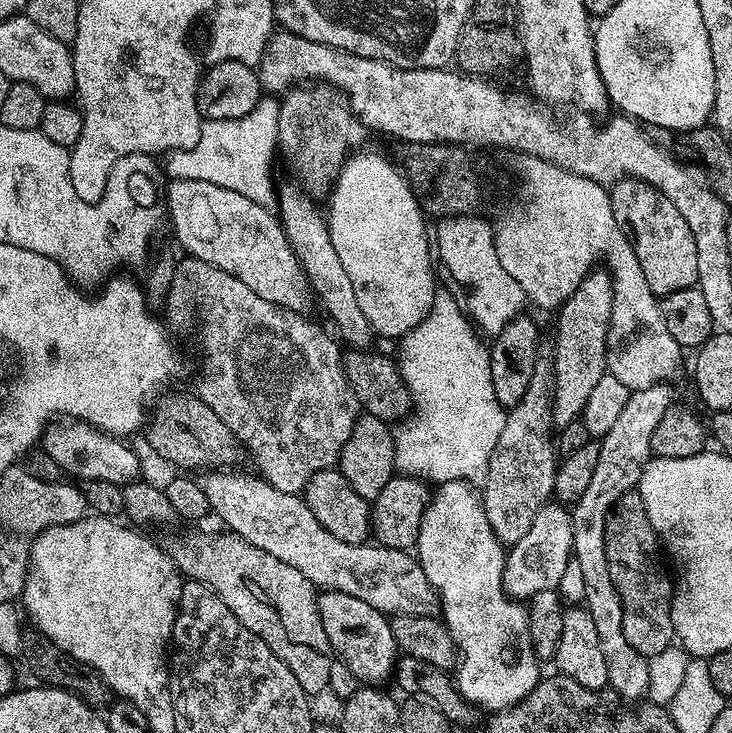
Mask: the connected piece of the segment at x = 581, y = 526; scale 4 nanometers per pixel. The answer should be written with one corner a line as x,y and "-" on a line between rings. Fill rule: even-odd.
668,382
650,384
646,388
635,389
629,395
622,414
618,414
614,426
610,426
610,430
599,441
598,466
591,481
586,485
586,490
582,490
582,498
578,498
570,508
572,554
578,560
585,586
582,604
588,609
590,618
594,618
594,627
598,630
598,643
602,646
602,654
606,658
608,688
624,702
640,702
645,699
650,682
649,657
638,654
638,650
630,646
626,634
622,634
622,602
618,598
614,578
610,578
610,566
606,558
608,525
613,515
612,507
631,488
633,491
639,485
642,470
652,456
650,440
654,430
666,414
667,408
674,404
672,386

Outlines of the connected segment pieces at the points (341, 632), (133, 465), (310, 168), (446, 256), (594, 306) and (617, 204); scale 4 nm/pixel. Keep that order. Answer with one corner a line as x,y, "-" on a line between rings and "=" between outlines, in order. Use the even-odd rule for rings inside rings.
321,591
316,598
318,618
322,618
322,630
330,638
335,659
341,660
364,686
384,686
393,679
398,659
396,639
389,617
374,610
362,598
353,598
341,592
=
56,422
45,427
42,437
42,448
58,462
64,474
80,482
114,482
121,486
141,479
140,460
132,448
127,448
123,439
101,432
90,424
83,422
=
316,82
311,86
295,86
283,93
278,114
279,145
292,155
292,164
300,175
299,183
309,197
327,197
330,185
343,166
352,139
362,132
362,125
348,104
348,97
338,88
=
483,215
474,216
445,216
439,221
436,232
434,228
434,252
435,255
444,262
448,272
453,278
464,287
465,296
462,296
462,304
466,309
473,325
481,333
495,334
502,331
515,316
521,315
525,311
526,297
522,286
506,274
502,262
498,262
498,250
496,249
496,238
494,228
491,223
487,224
483,220
=
593,270
580,281
579,286
574,290
574,294
570,294
570,298
565,300
558,309
560,317
556,320
556,345
550,349
552,357
552,422
557,429
562,429
568,423
581,419
584,407
586,406
586,398
590,398
594,386
598,386
598,382
606,375
608,370
608,331
610,330
610,314
612,313
612,303
614,302
614,290
612,289
612,275
606,270
=
620,180
611,185
610,195
614,218
622,234
626,234
634,254
638,254
642,274
646,274
646,282
650,282
657,297
666,297
674,290
697,287
698,246
694,246
694,234
686,218
678,214
678,206
644,180

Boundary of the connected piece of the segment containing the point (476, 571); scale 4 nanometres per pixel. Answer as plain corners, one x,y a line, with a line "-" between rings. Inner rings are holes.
451,480
431,493
418,530
414,555
436,591
439,615
456,646
458,663
454,668
454,683
457,690
469,704
480,710
485,708
488,714
513,708
542,679
542,664
532,645
527,607
521,601
511,599
504,591
506,548
494,534
486,518
481,493
473,485
465,480

